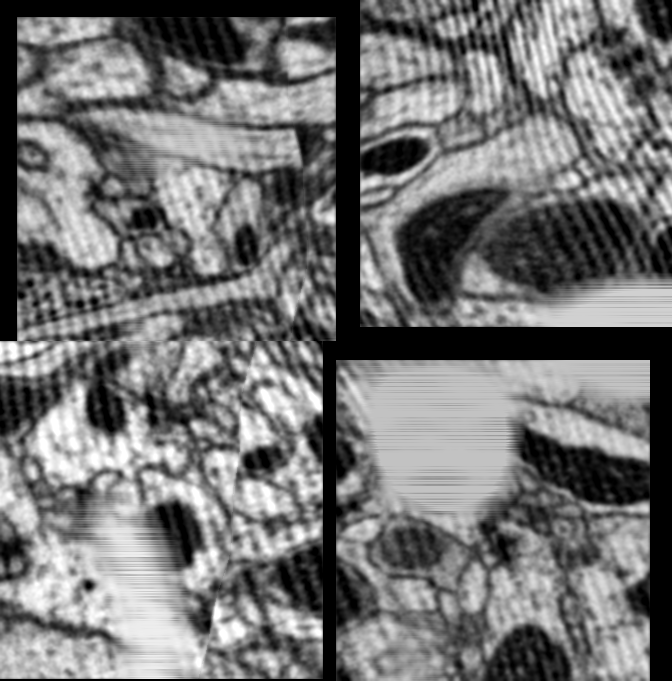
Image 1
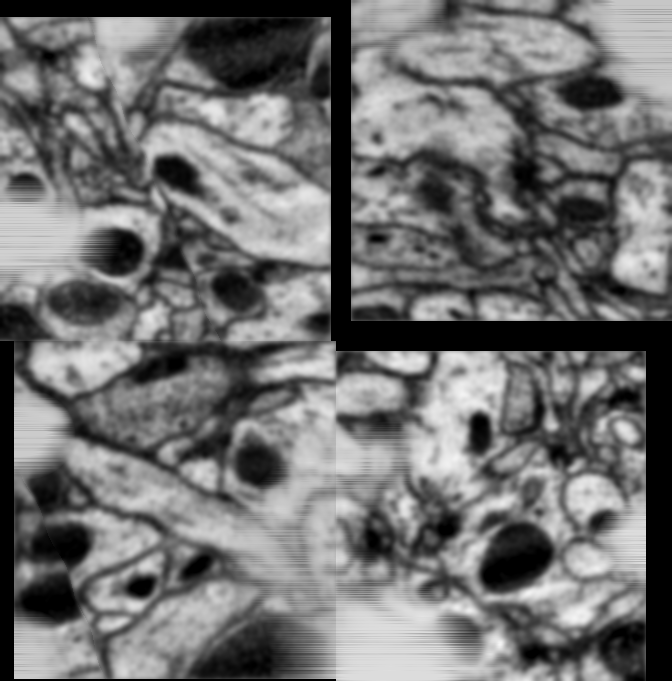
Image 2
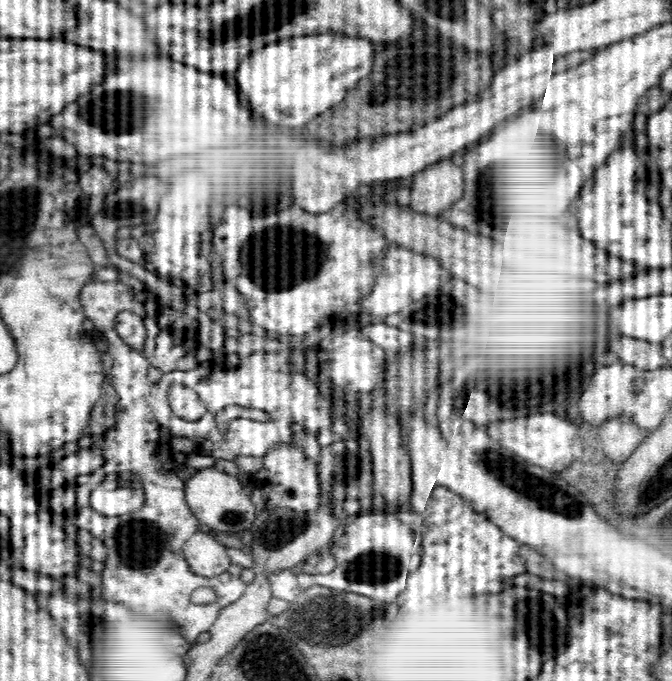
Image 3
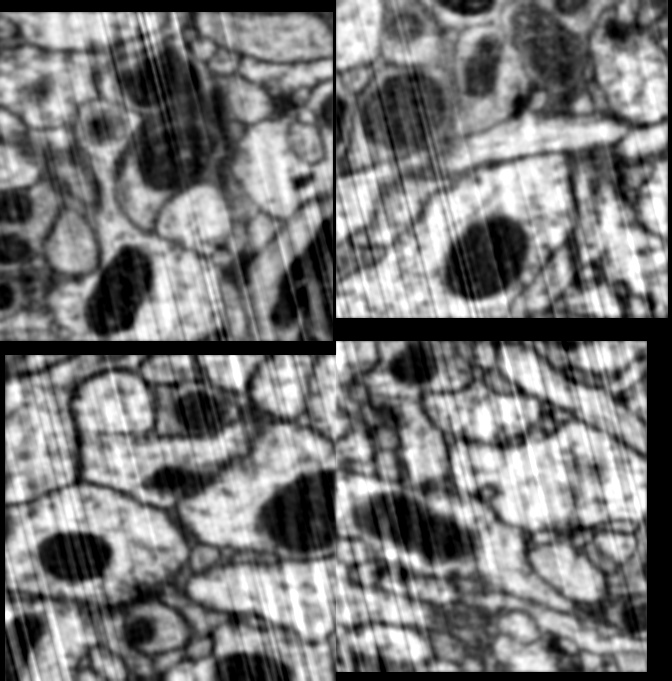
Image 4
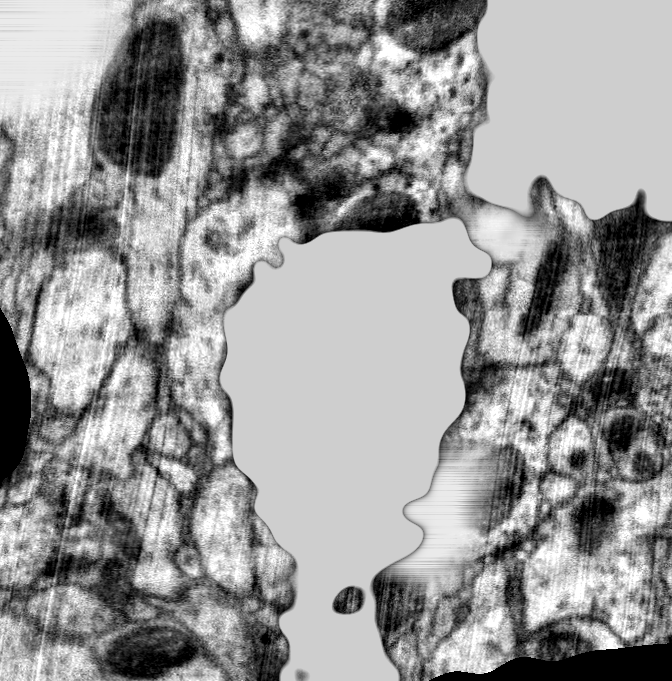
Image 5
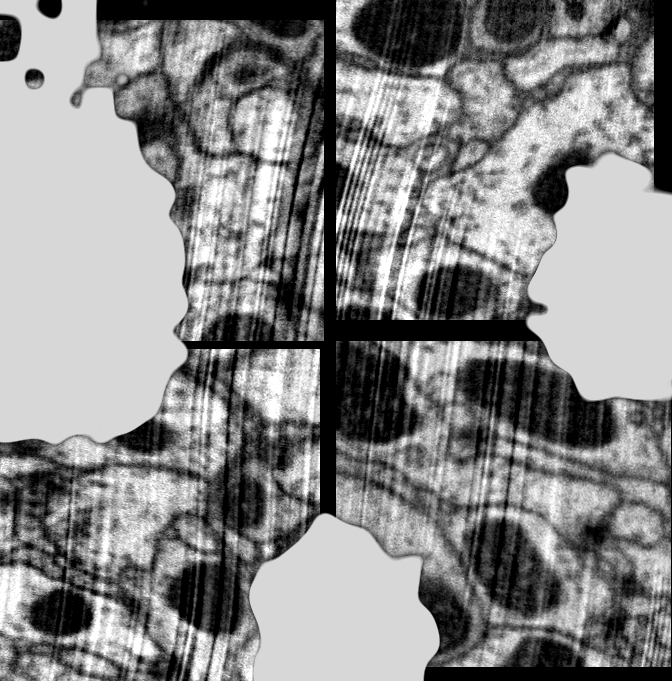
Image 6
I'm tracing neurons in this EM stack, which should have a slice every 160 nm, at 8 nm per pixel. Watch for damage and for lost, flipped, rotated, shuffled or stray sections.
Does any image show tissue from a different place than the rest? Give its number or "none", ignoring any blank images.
5

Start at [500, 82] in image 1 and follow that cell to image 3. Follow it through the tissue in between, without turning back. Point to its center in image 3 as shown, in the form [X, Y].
[434, 191]

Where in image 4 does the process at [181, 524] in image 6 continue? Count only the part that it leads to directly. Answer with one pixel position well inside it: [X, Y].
[106, 663]

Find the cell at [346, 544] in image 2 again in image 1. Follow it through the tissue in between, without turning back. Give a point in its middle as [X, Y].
[66, 584]

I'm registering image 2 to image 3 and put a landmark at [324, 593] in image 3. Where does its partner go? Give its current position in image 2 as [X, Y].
[67, 275]

